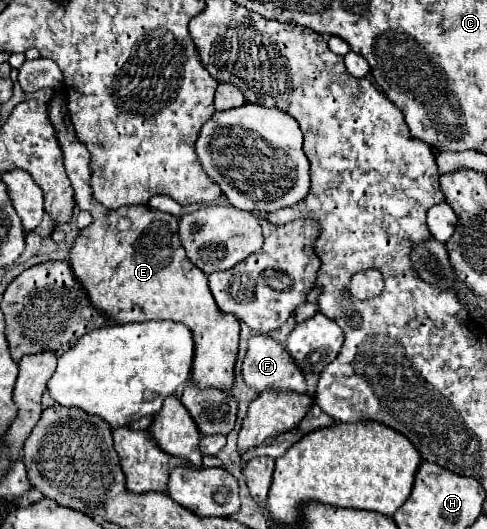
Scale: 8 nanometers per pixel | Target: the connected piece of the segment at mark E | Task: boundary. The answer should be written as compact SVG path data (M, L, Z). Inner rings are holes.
M61 89L55 91L55 97L49 105L51 107L47 107L47 115L63 149L65 171L75 189L77 207L87 209L95 217L87 229L79 231L69 251L69 267L81 287L87 289L89 301L93 301L93 307L105 313L105 317L109 317L113 323L171 319L187 325L195 339L191 381L199 389L215 387L221 391L231 391L235 387L239 321L217 307L207 285L207 275L187 259L177 237L177 217L149 209L145 205L109 211L97 203L91 193L87 193L91 191L89 149L77 141L67 109L67 99ZM119 217L131 223L123 231L117 227Z

